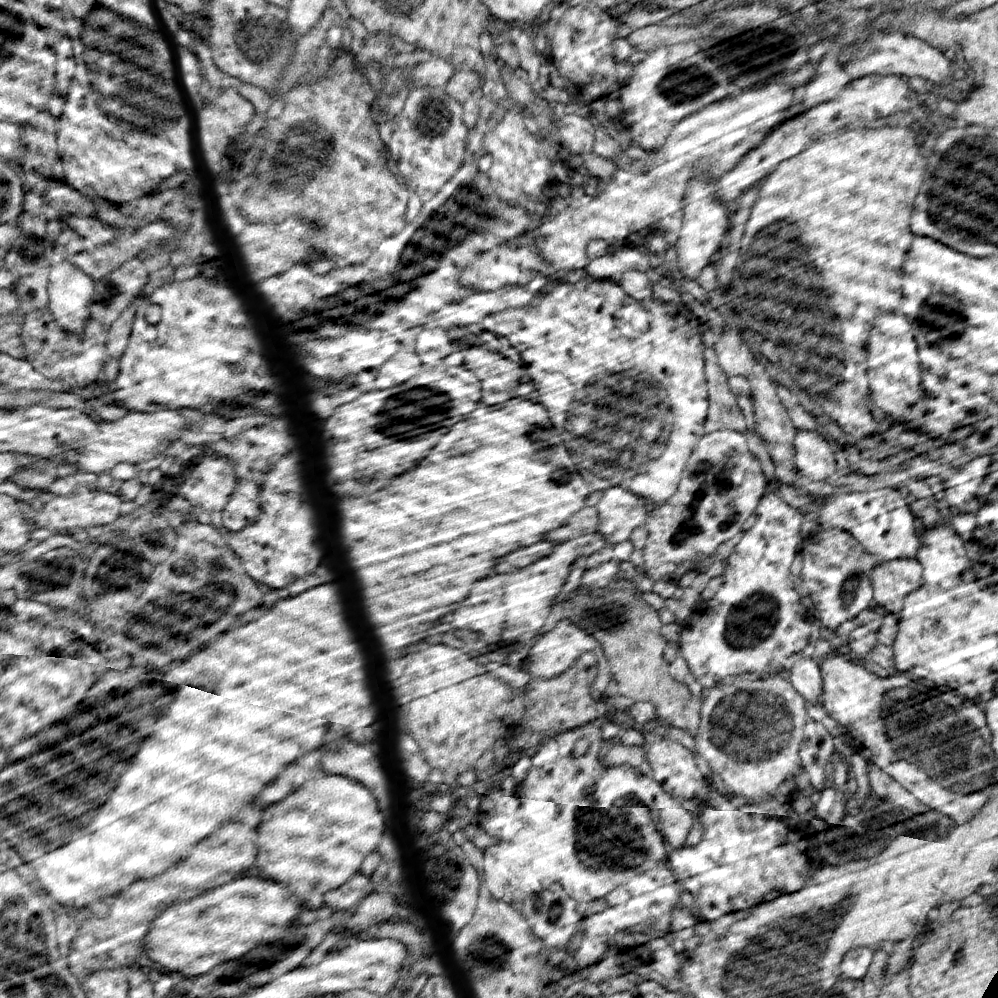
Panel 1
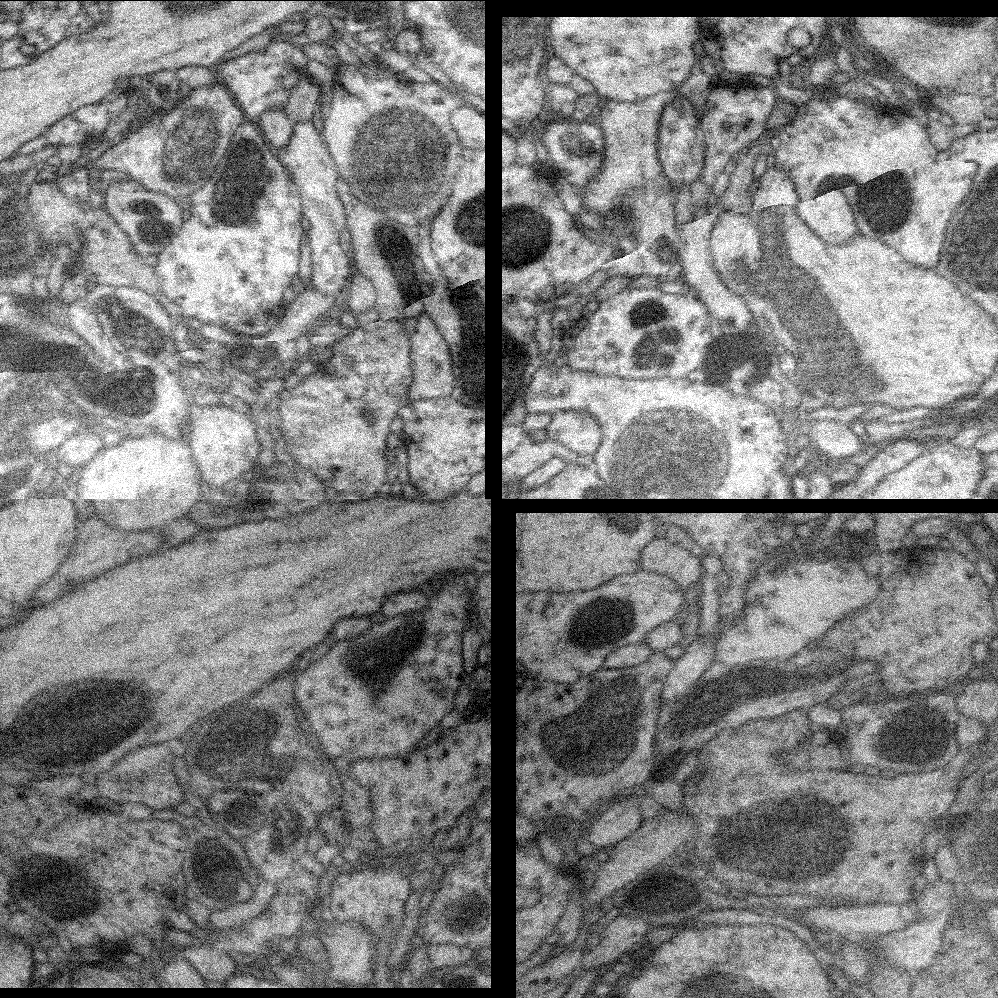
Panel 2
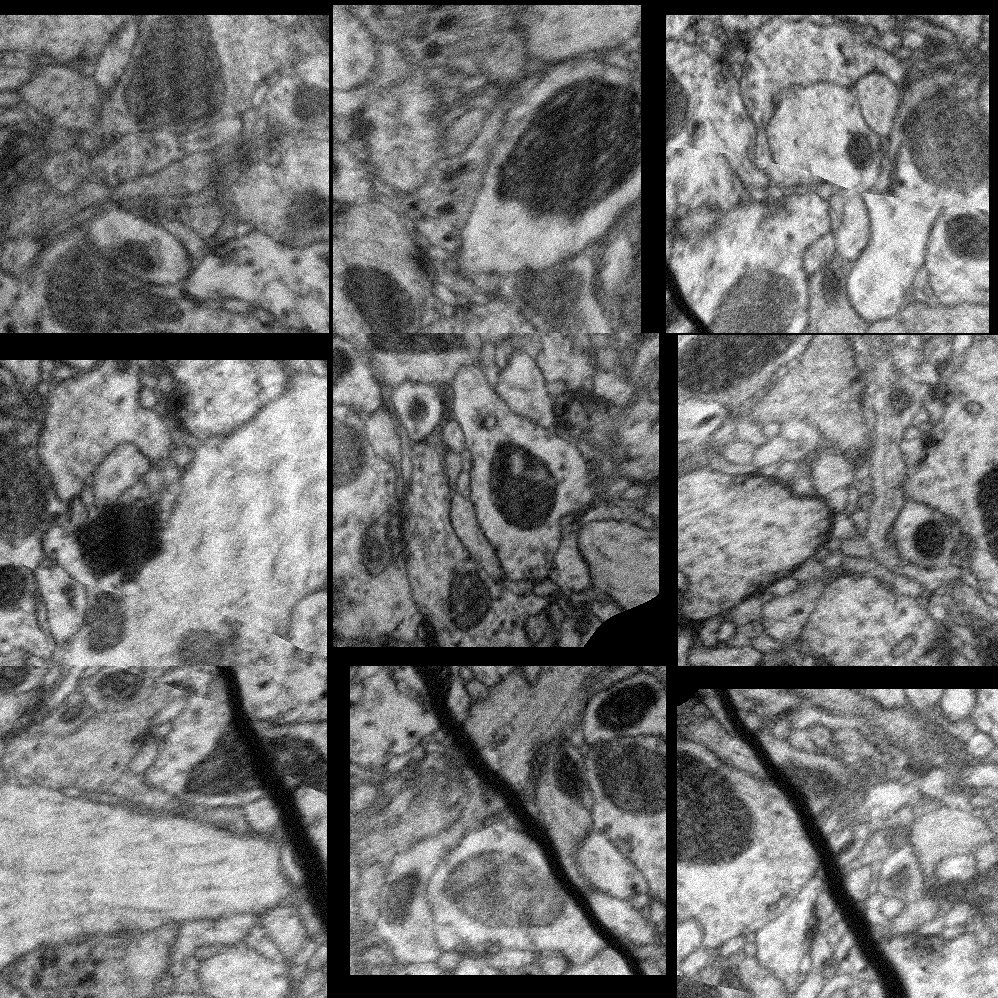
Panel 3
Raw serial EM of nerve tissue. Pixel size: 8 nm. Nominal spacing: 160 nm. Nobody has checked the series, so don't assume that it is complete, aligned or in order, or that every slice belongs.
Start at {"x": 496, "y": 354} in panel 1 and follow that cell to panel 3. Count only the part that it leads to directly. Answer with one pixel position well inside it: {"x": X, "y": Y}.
{"x": 878, "y": 98}

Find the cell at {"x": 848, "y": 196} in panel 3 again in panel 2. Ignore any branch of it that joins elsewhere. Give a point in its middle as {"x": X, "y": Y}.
{"x": 578, "y": 430}

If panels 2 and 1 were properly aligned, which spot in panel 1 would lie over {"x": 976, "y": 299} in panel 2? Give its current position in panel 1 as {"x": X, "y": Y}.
{"x": 914, "y": 184}

